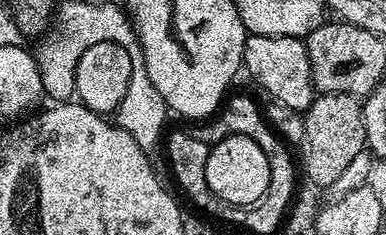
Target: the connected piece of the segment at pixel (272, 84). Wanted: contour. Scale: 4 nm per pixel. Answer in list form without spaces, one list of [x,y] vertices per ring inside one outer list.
[[[249,34],[243,48],[243,70],[250,74],[275,101],[289,110],[304,112],[313,103],[315,91],[311,64],[307,60],[304,41],[291,36],[263,36]]]

